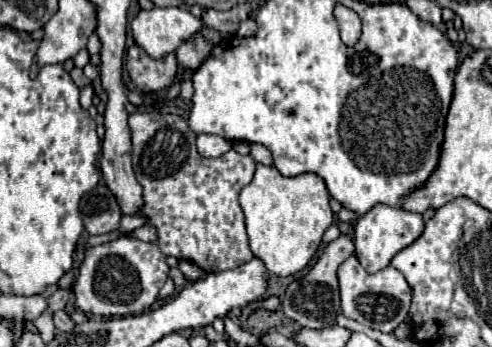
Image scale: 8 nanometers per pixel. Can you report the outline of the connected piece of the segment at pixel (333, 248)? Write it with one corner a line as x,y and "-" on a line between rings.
341,235
335,241
331,241
325,249
323,255
319,257
319,263
313,265
309,275
305,275
303,281
291,283
287,287
287,293
283,297
283,311
289,319
297,321
301,327
307,329
323,329
335,323
335,317
341,313
341,303
339,303
339,283
337,283
337,269
339,265
355,253
355,241
351,235

